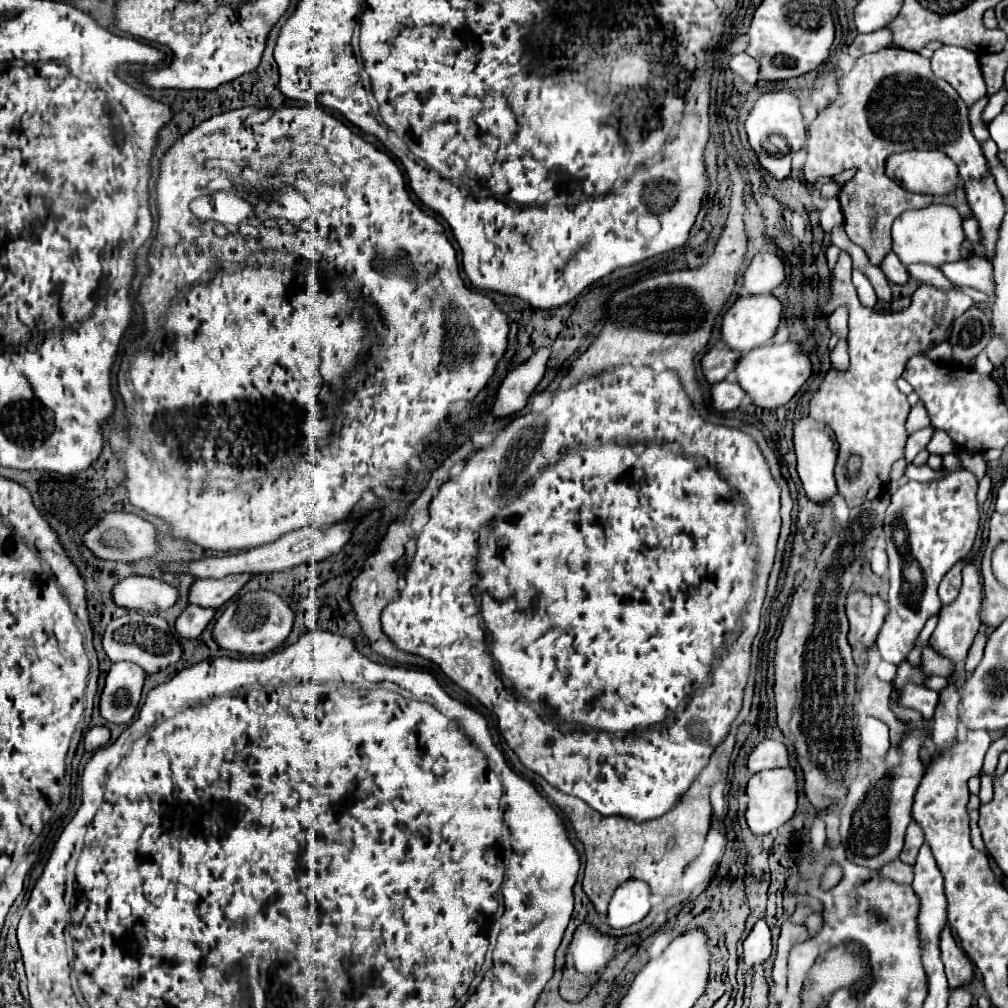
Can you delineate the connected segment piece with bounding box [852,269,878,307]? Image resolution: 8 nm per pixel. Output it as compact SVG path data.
M852 269L852 283L854 283L856 291L858 291L860 303L866 305L866 307L874 307L874 303L878 301L876 293L874 293L875 290L860 269Z

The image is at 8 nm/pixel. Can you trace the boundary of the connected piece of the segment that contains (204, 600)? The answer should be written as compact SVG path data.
M228 575L222 579L196 579L188 591L188 603L198 607L220 607L226 603L252 575Z

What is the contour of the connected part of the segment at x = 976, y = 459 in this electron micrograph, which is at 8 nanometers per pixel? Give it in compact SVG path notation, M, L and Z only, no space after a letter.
M960 450L958 456L963 466L969 471L972 471L979 482L987 472L987 465L983 459L983 453L964 452L964 450Z

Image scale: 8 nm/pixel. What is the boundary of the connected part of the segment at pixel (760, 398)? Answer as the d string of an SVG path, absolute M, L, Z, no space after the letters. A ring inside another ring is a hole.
M788 341L782 345L764 345L744 353L738 359L734 371L738 377L738 385L750 395L754 405L760 409L772 409L788 403L794 393L806 383L806 379L810 377L810 359L798 347L798 343Z

